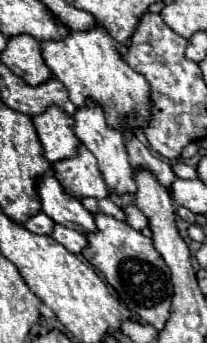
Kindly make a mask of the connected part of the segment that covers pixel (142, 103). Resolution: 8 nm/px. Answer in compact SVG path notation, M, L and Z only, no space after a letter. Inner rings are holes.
M93 25L87 31L69 31L65 39L53 39L41 43L43 59L53 75L67 87L71 101L79 107L87 97L93 97L107 115L109 125L123 129L125 133L133 133L139 127L147 125L149 119L149 85L141 73L133 71L121 57L115 47L115 41L109 37L103 25ZM137 111L135 121L127 119L127 113Z

